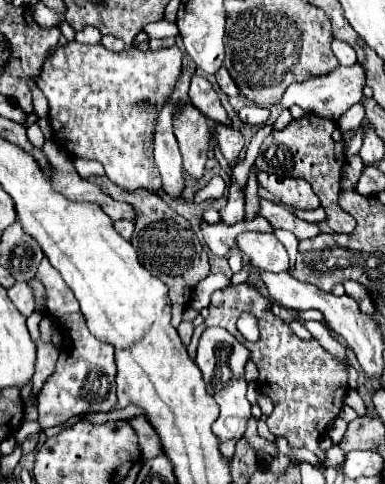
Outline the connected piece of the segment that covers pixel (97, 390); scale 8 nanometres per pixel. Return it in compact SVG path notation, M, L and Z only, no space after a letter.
M47 258L41 260L35 278L45 286L45 308L51 316L57 318L59 330L63 326L63 348L57 360L55 372L47 378L45 386L41 388L37 400L39 410L39 424L41 428L59 426L65 420L79 416L85 410L93 412L109 412L117 404L117 386L115 386L115 358L113 358L113 346L107 342L97 340L87 324L85 316L79 310L79 302L73 296L71 288L63 282L59 272L49 264Z

